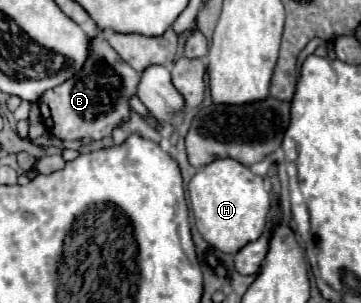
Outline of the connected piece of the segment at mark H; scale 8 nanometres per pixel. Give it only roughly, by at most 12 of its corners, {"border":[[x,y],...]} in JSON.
{"border":[[235,159],[189,181],[201,237],[223,253],[257,241],[267,183]]}

